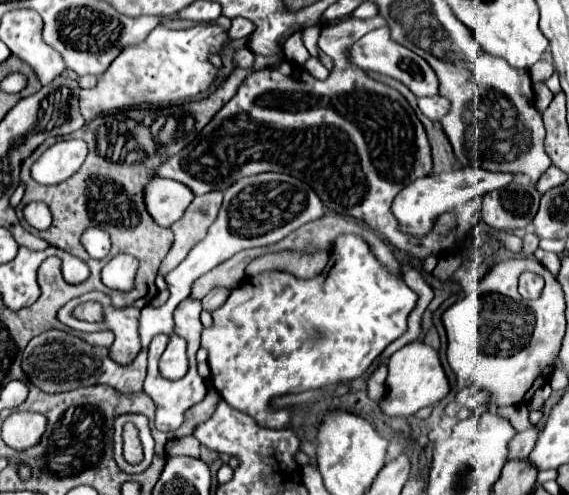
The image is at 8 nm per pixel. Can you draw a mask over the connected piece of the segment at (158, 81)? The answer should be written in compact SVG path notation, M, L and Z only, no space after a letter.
M196 25L188 29L156 27L148 39L136 47L124 49L94 89L80 93L80 113L88 121L110 109L130 107L164 107L178 101L188 101L200 91L206 91L216 79L216 67L208 61L208 53L218 53L228 41L228 35L218 25Z

